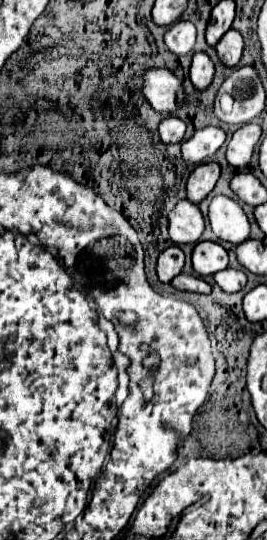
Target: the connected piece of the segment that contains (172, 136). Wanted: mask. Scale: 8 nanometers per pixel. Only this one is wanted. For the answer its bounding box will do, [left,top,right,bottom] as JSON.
[159,116,185,144]

